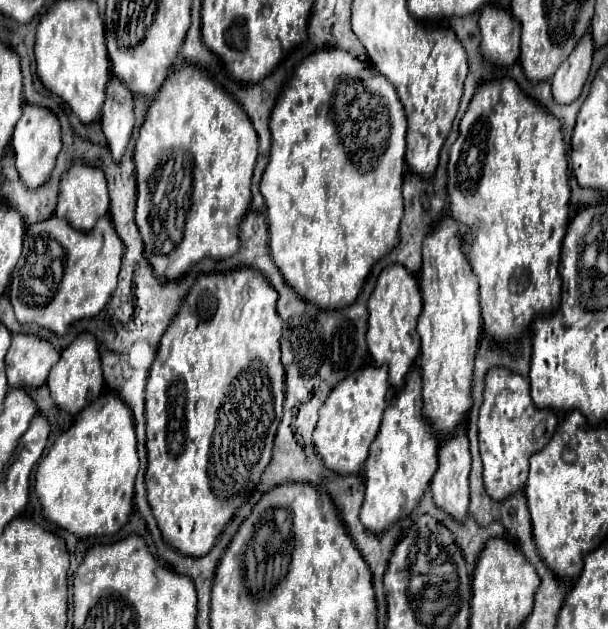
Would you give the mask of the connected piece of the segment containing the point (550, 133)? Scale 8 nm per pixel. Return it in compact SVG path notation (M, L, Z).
M510 81L510 85L490 85L482 83L472 97L462 121L460 121L460 133L458 139L454 141L450 149L450 161L448 161L448 195L450 195L450 213L456 221L468 227L468 259L474 269L474 275L478 277L480 283L480 307L482 307L482 321L484 321L484 333L500 343L508 343L514 349L514 341L522 337L526 327L532 323L534 317L554 313L560 305L560 275L558 275L558 265L560 265L560 247L562 247L562 237L570 219L570 187L568 187L568 163L566 163L566 145L562 139L560 131L560 121L550 115L536 99L526 97L516 83Z

